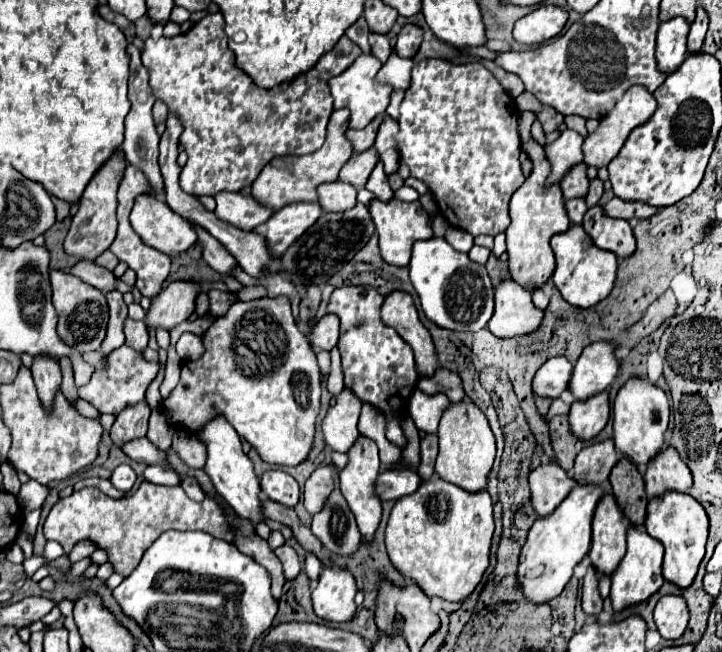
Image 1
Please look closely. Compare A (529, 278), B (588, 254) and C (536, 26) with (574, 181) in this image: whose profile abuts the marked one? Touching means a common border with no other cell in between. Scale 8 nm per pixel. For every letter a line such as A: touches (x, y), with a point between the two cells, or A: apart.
A: touches (561, 191)
B: apart
C: apart

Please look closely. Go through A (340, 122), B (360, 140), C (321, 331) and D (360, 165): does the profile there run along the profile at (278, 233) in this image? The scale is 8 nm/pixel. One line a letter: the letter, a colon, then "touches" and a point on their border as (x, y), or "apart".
A: touches (295, 201)
B: apart
C: apart
D: apart

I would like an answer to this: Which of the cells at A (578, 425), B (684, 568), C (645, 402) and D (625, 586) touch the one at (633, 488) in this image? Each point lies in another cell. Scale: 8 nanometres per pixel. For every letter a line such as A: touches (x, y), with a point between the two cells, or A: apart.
A: apart
B: touches (645, 512)
C: touches (629, 458)
D: touches (636, 525)

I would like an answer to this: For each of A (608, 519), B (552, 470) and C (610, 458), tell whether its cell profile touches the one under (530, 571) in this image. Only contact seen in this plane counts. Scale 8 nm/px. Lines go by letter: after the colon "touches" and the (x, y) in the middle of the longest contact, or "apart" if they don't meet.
A: touches (591, 522)
B: touches (558, 505)
C: touches (592, 484)

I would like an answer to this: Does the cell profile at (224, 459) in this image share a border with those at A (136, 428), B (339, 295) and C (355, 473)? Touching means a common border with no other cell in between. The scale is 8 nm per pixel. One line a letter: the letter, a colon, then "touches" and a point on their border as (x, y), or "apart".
A: apart
B: apart
C: apart

